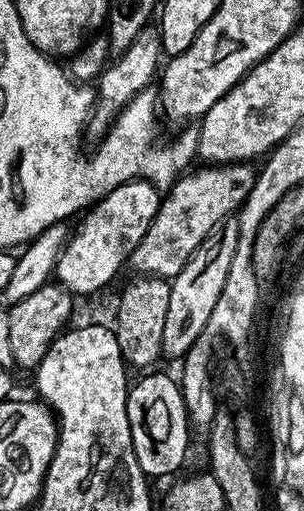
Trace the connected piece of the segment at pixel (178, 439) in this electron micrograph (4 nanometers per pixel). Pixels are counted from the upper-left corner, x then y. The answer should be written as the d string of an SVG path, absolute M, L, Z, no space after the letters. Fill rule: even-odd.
M148 371L143 374L144 377L140 382L133 384L128 391L128 402L126 403L126 411L128 412L128 418L130 419L130 435L132 436L132 442L134 443L134 455L138 455L138 463L142 467L144 476L149 479L155 479L155 477L168 477L171 473L176 473L180 469L180 464L184 461L184 456L188 453L188 429L190 430L190 422L188 419L188 408L184 402L184 396L180 390L177 378L175 376L167 377L164 373L152 373L156 371Z

